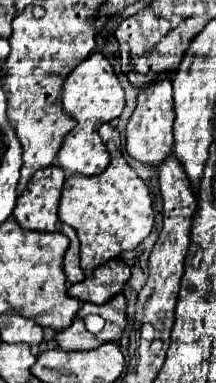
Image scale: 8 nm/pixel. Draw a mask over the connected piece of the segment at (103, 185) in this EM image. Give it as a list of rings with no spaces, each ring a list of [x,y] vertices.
[[[103,124],[99,134],[111,152],[111,164],[99,176],[69,176],[63,186],[59,218],[77,230],[81,240],[81,268],[91,272],[93,268],[113,260],[123,250],[139,246],[153,228],[153,206],[145,182],[129,168],[121,154],[119,130],[111,124]]]

